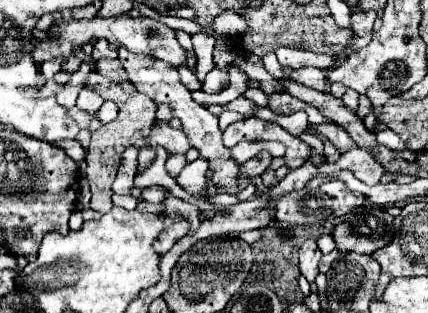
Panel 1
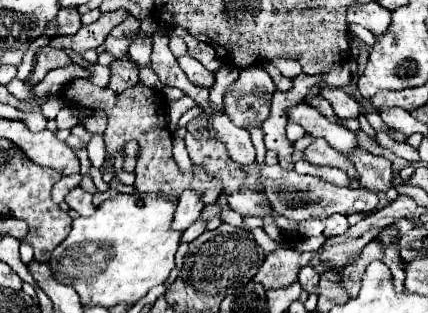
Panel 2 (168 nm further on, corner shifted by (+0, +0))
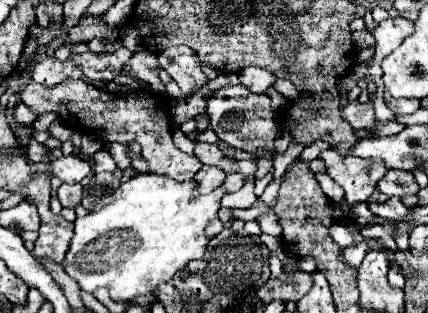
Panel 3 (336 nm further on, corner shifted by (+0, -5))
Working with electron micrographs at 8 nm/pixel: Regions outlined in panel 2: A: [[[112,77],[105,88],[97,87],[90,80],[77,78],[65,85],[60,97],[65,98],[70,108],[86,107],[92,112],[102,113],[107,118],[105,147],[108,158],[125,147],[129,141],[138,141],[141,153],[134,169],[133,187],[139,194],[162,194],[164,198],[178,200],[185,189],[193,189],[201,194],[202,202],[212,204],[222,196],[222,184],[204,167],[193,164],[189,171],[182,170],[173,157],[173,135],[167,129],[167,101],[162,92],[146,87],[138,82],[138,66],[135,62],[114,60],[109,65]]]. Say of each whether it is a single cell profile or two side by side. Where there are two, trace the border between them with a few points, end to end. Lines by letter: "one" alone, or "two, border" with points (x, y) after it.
A: two, border (138, 84), (121, 91), (115, 91), (107, 87)

